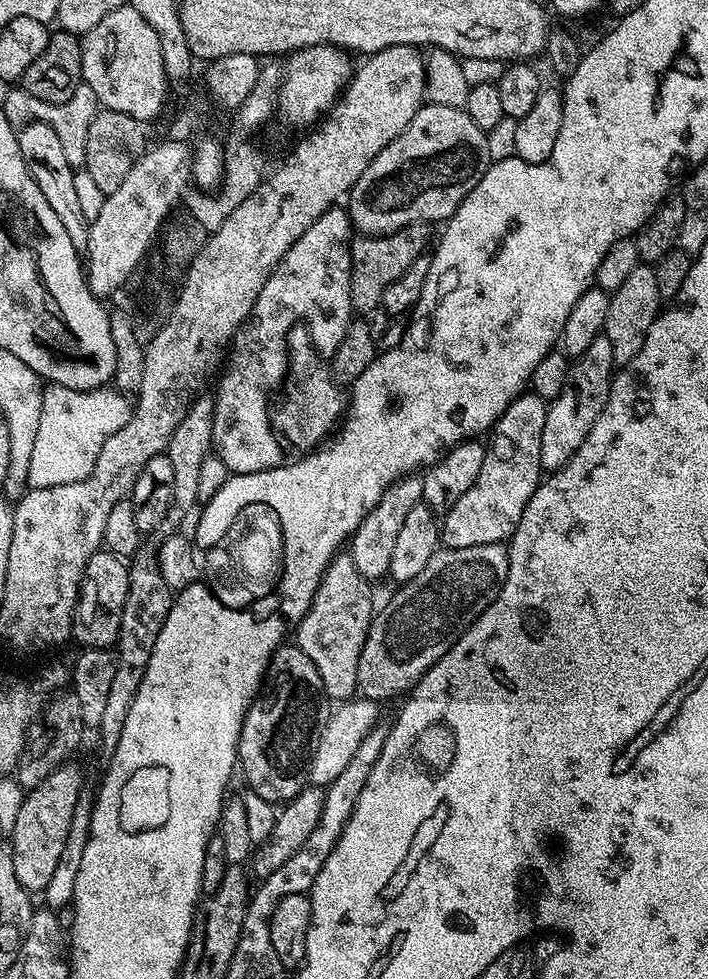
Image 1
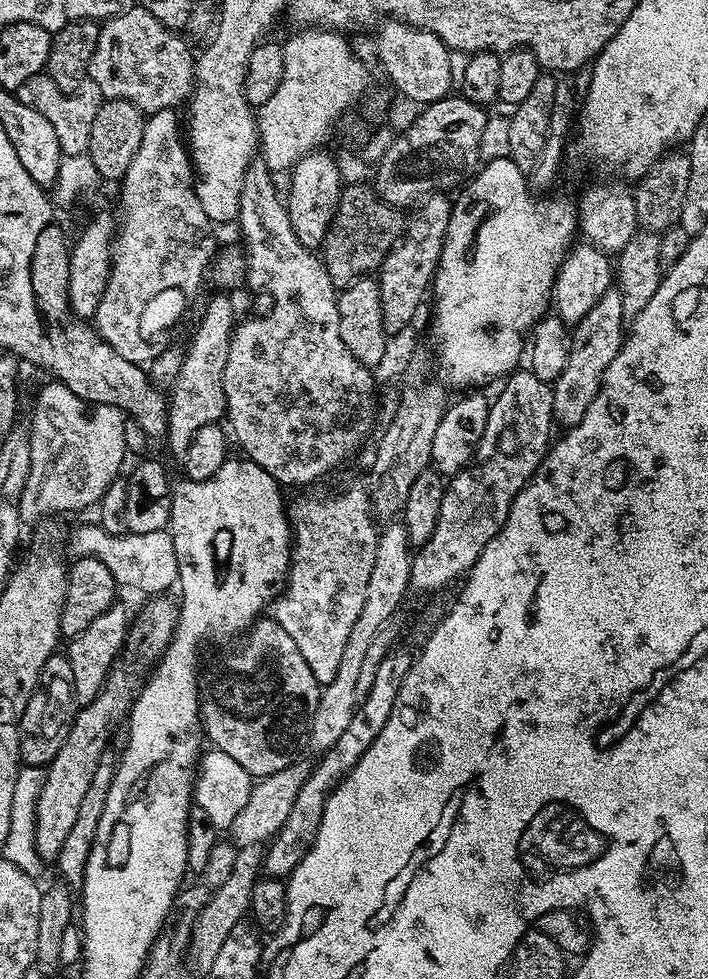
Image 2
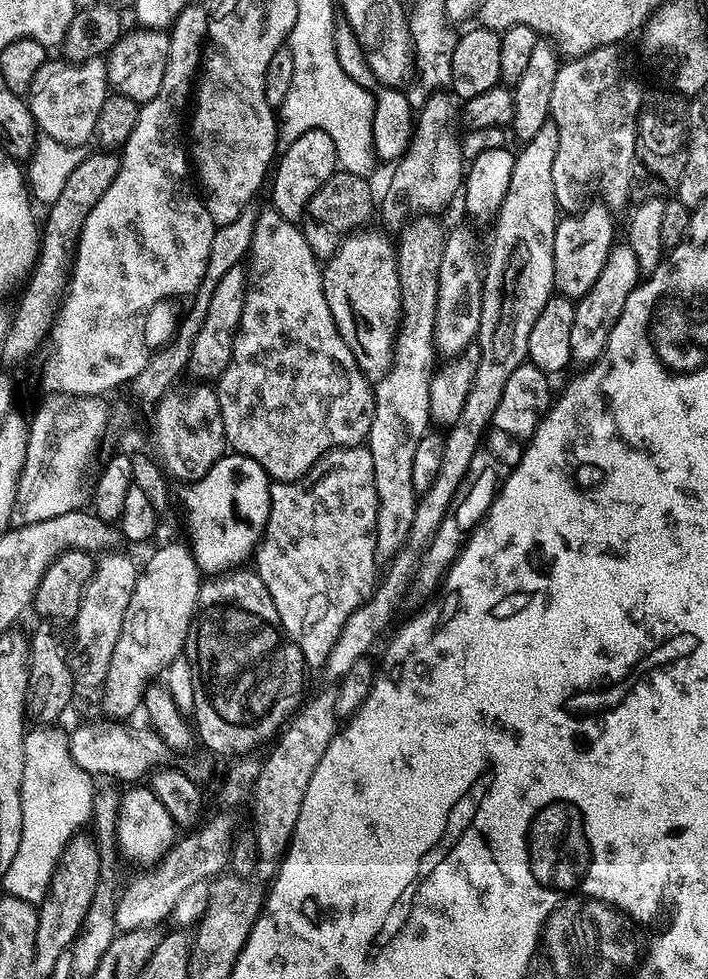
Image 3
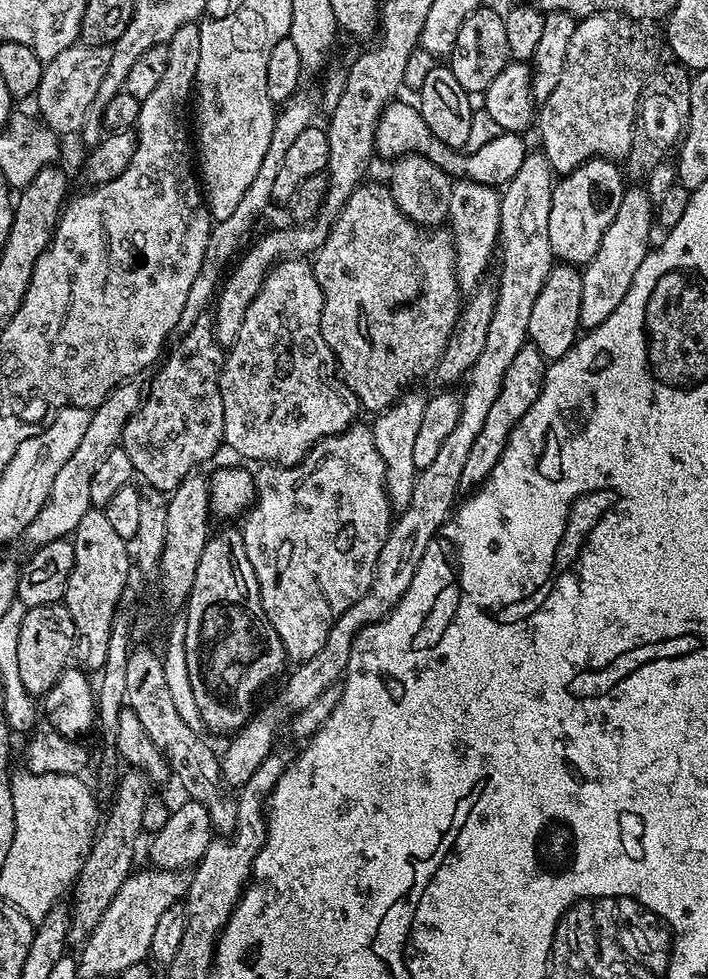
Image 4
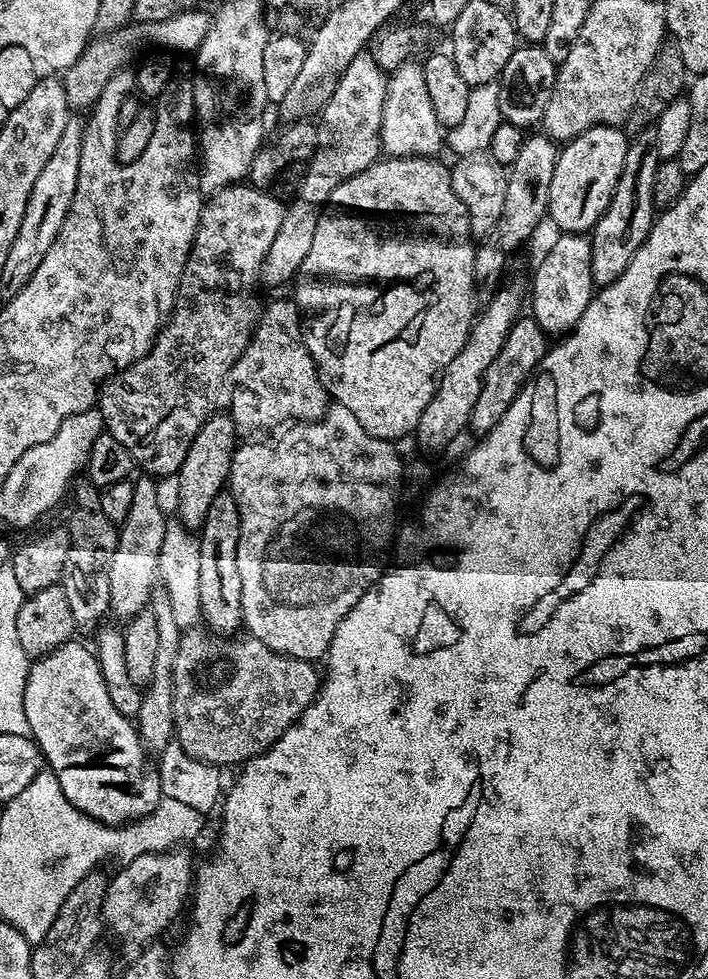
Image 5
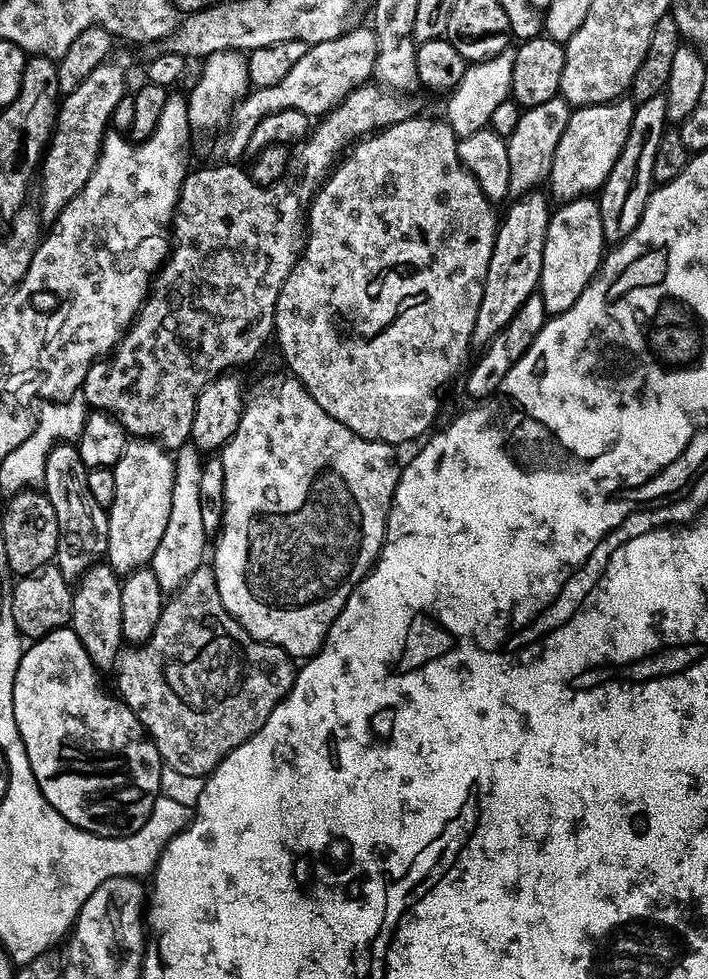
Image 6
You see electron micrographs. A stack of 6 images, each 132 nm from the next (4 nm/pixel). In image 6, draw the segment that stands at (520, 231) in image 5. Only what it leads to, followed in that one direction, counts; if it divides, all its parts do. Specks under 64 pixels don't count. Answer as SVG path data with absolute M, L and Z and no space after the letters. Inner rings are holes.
M557 95L548 102L538 102L538 106L525 108L518 118L518 126L506 137L510 158L509 193L523 194L541 187L548 179L550 166L554 162L554 150L558 150L558 138L566 130L574 109L563 96Z

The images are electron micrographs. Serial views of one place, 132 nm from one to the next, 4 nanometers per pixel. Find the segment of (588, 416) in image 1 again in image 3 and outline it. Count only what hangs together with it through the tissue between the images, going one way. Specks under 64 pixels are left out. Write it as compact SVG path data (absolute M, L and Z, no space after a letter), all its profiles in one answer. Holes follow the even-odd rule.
M627 242L617 243L606 258L606 266L602 266L602 274L598 274L592 289L575 301L574 327L570 329L570 350L572 359L580 366L591 366L604 353L604 347L610 342L610 330L618 322L622 310L626 306L626 298L636 289L642 279L638 266L638 258L634 258L634 250L630 250Z

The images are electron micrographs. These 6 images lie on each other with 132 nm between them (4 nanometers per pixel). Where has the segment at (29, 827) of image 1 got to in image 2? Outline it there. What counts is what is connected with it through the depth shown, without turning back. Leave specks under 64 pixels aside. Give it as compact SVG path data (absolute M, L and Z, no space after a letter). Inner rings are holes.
M164 594L153 596L137 616L135 613L128 637L124 639L123 653L113 664L98 698L77 711L74 726L70 726L70 734L66 734L66 742L62 742L62 750L58 750L51 764L47 765L42 794L38 794L36 807L36 852L41 861L54 862L58 858L63 840L74 827L82 797L94 778L94 770L98 770L102 754L109 751L108 739L111 738L112 731L116 724L123 725L127 721L136 695L146 683L146 677L156 667L176 633L178 604L175 599L167 600L168 598Z

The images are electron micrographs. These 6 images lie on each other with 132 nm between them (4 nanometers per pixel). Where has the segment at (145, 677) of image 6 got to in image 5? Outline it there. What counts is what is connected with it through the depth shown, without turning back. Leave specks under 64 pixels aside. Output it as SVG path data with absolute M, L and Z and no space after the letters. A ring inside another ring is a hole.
M204 626L187 629L180 637L178 658L174 658L174 670L172 671L172 677L174 678L174 698L172 699L174 702L174 739L181 744L186 754L194 759L204 760L206 763L219 766L226 766L226 764L243 765L272 747L274 742L278 742L278 738L282 738L284 731L304 713L306 706L310 706L310 702L314 702L316 693L319 692L322 683L318 672L316 676L315 670L312 669L315 668L313 661L299 660L281 652L271 652L265 644L251 638L243 638L244 640L232 639L236 638L225 638L223 635L213 634Z

